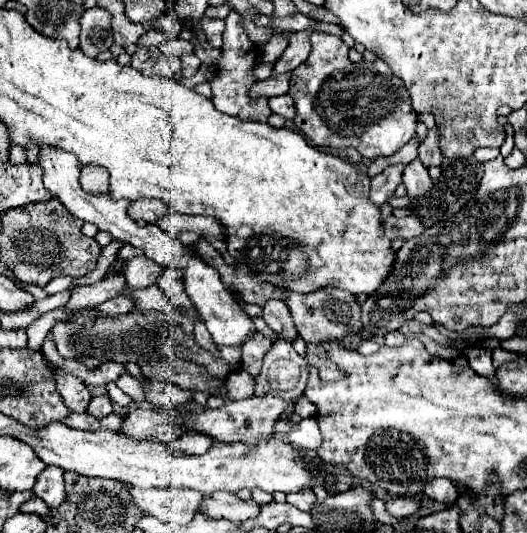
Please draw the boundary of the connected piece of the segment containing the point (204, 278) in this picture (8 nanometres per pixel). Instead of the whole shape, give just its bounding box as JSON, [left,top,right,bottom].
[39,146,255,346]

